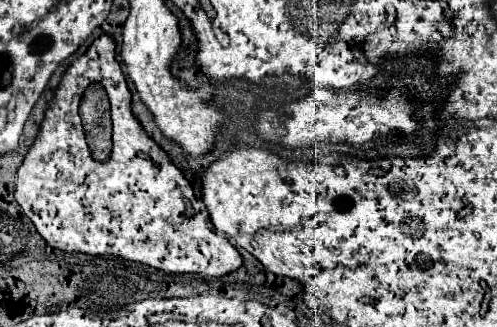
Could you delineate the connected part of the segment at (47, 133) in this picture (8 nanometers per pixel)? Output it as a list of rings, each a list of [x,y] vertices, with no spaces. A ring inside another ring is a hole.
[[[106,34],[66,70],[40,134],[18,170],[16,200],[40,236],[64,252],[112,254],[170,274],[196,272],[216,278],[242,266],[240,252],[226,236],[218,236],[212,220],[204,216],[204,204],[192,184],[132,116],[130,90],[116,62],[116,44]],[[92,84],[102,84],[110,94],[114,150],[106,164],[90,156],[78,114],[84,90]]]

